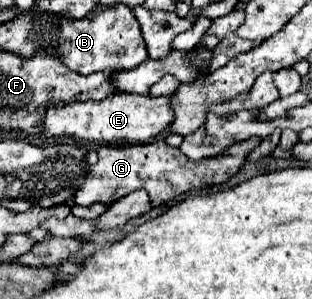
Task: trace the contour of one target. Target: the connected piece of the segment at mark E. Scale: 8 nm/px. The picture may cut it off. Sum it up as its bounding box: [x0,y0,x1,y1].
[41,93,175,145]

